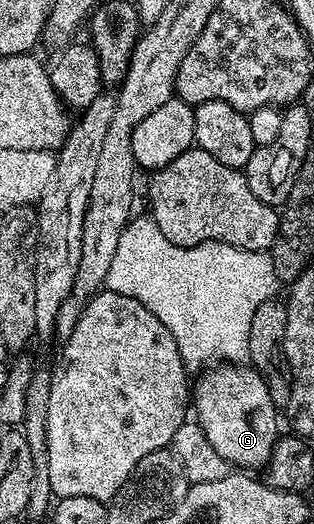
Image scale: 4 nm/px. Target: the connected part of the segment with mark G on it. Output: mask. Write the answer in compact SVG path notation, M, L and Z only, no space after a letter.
M213 364L197 378L200 379L194 382L194 418L200 423L202 432L206 432L210 444L214 444L218 456L225 458L229 467L243 468L248 472L256 472L259 466L260 469L267 467L281 431L276 419L278 408L274 400L270 400L270 388L266 388L264 374L248 364Z

